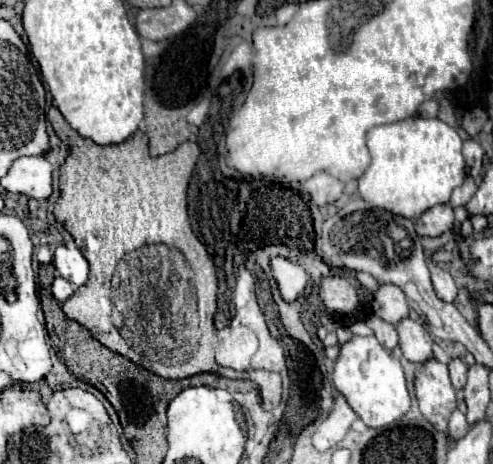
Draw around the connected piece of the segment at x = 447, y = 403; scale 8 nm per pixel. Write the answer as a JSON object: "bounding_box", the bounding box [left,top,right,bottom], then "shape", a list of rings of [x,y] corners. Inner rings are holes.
{"bounding_box":[416,360,456,432],"shape":[[[428,360],[422,372],[416,372],[416,398],[420,412],[428,418],[428,422],[438,430],[446,432],[448,418],[456,410],[456,390],[448,376],[448,366],[438,360]]]}

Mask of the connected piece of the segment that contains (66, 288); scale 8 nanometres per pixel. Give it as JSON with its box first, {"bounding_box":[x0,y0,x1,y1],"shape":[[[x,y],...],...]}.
{"bounding_box":[52,276,74,302],"shape":[[[56,276],[54,284],[52,284],[52,294],[58,302],[64,302],[66,298],[70,298],[74,294],[74,286],[68,280],[64,280],[62,276]]]}

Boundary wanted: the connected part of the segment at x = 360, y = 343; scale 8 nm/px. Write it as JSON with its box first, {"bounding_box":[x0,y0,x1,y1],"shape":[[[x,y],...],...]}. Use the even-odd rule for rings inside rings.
{"bounding_box":[332,336,410,428],"shape":[[[354,336],[342,344],[332,382],[368,428],[384,428],[394,420],[400,420],[410,410],[410,394],[406,388],[404,370],[374,336]]]}

